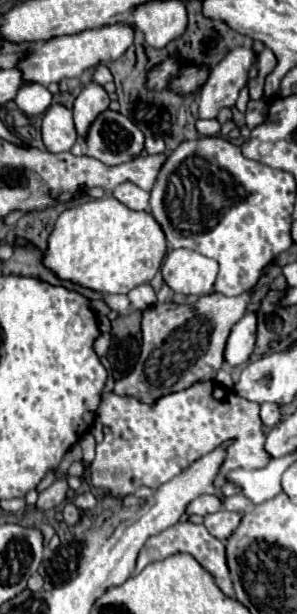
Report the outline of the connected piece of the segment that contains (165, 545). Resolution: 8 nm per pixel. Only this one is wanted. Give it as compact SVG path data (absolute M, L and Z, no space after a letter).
M180 521L180 523L176 523L176 525L168 527L168 529L164 529L162 533L150 537L150 539L146 541L146 545L142 547L140 555L138 555L138 563L136 563L134 573L140 573L148 563L166 559L166 557L170 557L170 555L174 555L174 553L192 553L194 559L196 559L204 569L208 569L208 571L214 575L218 587L220 587L228 597L234 597L234 587L232 587L232 581L230 581L230 571L226 569L226 545L224 545L222 541L218 541L216 537L212 537L204 525L196 525L196 523L192 523L192 521Z

